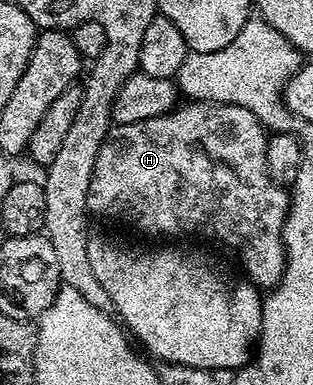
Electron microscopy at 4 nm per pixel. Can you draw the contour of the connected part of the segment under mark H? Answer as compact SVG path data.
M189 101L184 105L178 105L172 111L159 117L151 117L147 121L135 121L114 126L105 139L105 143L99 149L95 158L94 173L90 181L90 189L87 193L86 205L88 214L102 215L105 219L122 219L130 223L137 231L145 235L185 235L196 227L206 227L217 239L222 239L229 247L237 250L241 263L245 266L248 282L258 289L272 289L281 279L281 272L285 269L285 246L281 240L281 230L285 224L285 218L289 212L291 195L282 184L276 183L267 169L267 138L266 128L247 109L239 105L227 105L226 103L206 103L204 101Z

